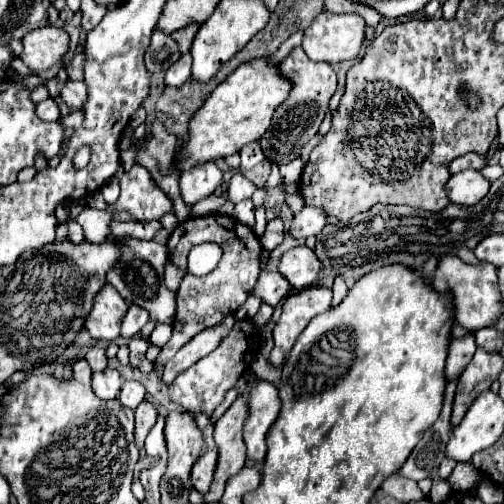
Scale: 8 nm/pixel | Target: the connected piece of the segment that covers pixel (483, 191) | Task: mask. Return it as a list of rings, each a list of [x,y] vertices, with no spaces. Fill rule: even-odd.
[[[465,169],[451,175],[447,183],[447,197],[455,205],[477,205],[489,191],[491,183],[475,169]]]

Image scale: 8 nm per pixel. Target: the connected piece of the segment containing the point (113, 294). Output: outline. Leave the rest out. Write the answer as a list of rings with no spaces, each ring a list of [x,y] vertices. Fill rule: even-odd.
[[[105,283],[105,287],[95,295],[93,307],[85,317],[85,329],[93,339],[113,341],[119,337],[121,323],[127,313],[127,303],[117,295],[117,289]]]

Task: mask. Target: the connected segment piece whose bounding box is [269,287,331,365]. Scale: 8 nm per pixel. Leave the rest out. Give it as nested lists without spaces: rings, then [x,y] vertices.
[[[307,287],[289,295],[283,303],[283,313],[273,329],[275,347],[269,355],[273,365],[281,365],[283,357],[295,345],[301,331],[309,325],[313,317],[325,313],[331,305],[331,289],[327,287]]]

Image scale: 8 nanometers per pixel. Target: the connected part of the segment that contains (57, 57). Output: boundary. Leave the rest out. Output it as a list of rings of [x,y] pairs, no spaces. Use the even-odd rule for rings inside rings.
[[[51,25],[29,31],[21,41],[23,51],[19,59],[35,73],[53,65],[61,65],[69,47],[69,35],[63,29]]]

